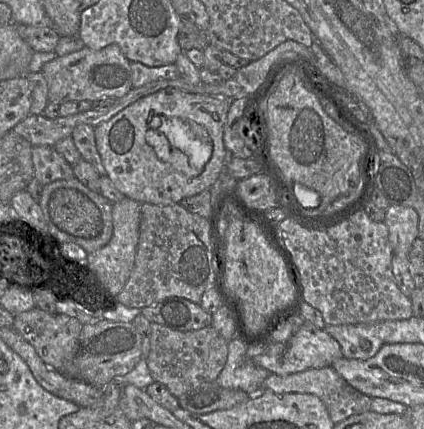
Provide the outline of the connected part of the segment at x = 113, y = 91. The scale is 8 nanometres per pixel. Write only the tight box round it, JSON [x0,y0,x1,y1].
[41,44,133,104]

